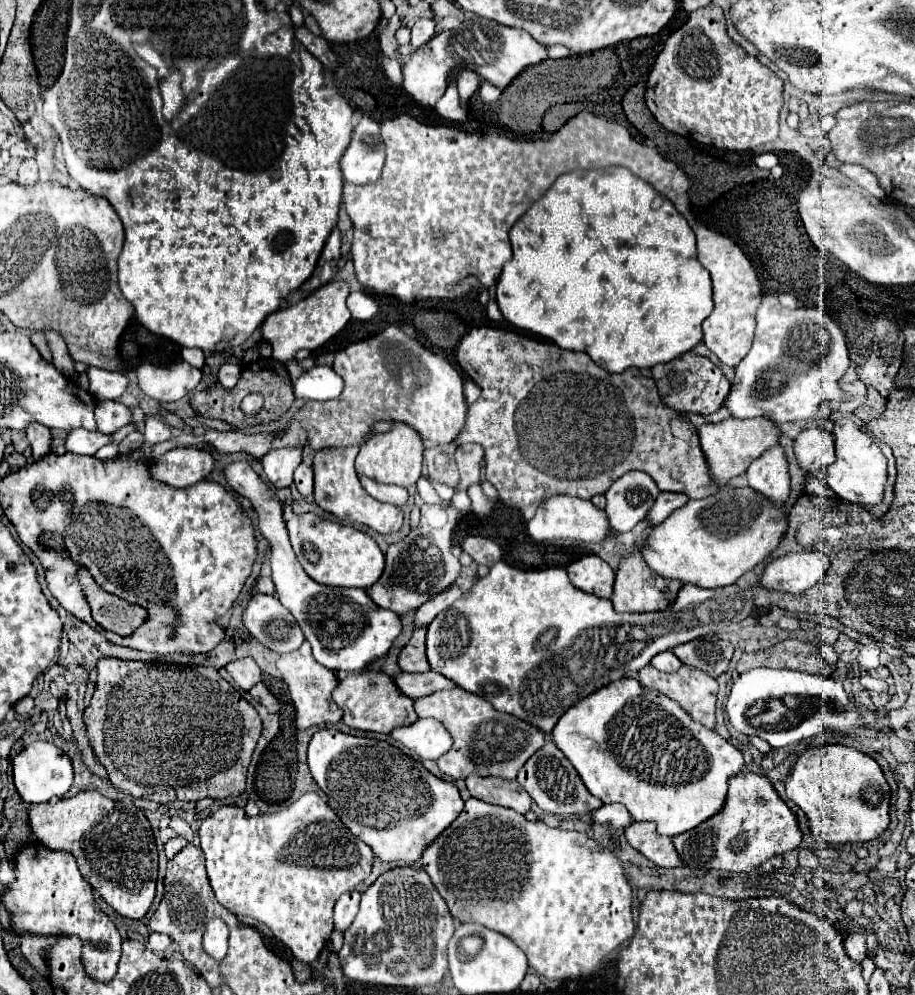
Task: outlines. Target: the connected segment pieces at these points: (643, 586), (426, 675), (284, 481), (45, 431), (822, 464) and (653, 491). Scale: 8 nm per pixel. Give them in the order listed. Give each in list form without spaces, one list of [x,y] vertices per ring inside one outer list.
[[[635,548],[635,552],[623,558],[619,564],[611,602],[617,612],[637,612],[637,614],[639,612],[661,612],[661,610],[667,610],[675,602],[679,588],[681,588],[681,582],[663,582],[663,578],[657,578],[649,570],[645,560],[641,558],[639,548]]]
[[[423,672],[423,674],[399,674],[395,676],[395,684],[401,688],[403,694],[407,694],[409,698],[417,700],[423,698],[427,694],[433,694],[437,690],[445,690],[445,688],[455,688],[455,682],[449,682],[449,678],[441,676],[439,672]]]
[[[273,450],[261,458],[261,464],[275,488],[287,488],[293,484],[293,470],[301,464],[301,450]]]
[[[31,422],[25,432],[27,432],[27,440],[29,440],[31,448],[33,448],[35,460],[43,458],[43,454],[49,452],[49,444],[51,444],[51,432],[49,432],[49,428],[41,426],[37,422]]]
[[[821,428],[803,430],[793,442],[793,452],[803,476],[815,476],[835,462],[833,434]]]
[[[627,472],[623,474],[607,492],[605,492],[605,498],[607,498],[607,506],[605,506],[605,512],[609,516],[609,522],[613,526],[613,530],[617,532],[629,532],[633,526],[637,526],[641,520],[645,520],[645,516],[649,514],[653,502],[657,500],[657,494],[661,490],[657,488],[655,480],[645,474],[645,472]]]

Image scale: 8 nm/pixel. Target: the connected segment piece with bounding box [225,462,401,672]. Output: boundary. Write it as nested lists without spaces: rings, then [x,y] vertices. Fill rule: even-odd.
[[[235,462],[225,470],[227,482],[233,490],[253,502],[259,514],[259,530],[267,538],[271,548],[273,584],[279,602],[295,616],[307,642],[313,648],[313,658],[335,672],[361,672],[371,662],[383,658],[397,634],[401,632],[401,620],[391,610],[375,606],[365,590],[359,588],[333,588],[311,580],[295,558],[289,542],[287,526],[283,520],[283,506],[275,492],[257,476],[247,462]]]

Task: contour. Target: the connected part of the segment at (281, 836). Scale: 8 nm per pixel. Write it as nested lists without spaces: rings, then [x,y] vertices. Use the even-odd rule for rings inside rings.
[[[317,794],[301,796],[287,810],[257,814],[253,818],[247,816],[243,808],[225,804],[201,822],[199,838],[207,860],[207,876],[219,904],[233,912],[243,924],[245,918],[267,924],[269,937],[281,940],[293,952],[293,956],[305,964],[315,962],[323,946],[329,942],[333,932],[335,902],[343,892],[353,890],[369,876],[375,856],[365,842],[361,842],[343,826],[331,806]]]

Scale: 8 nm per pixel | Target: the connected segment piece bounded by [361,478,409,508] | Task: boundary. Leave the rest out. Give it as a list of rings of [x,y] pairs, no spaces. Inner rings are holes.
[[[361,478],[361,484],[379,502],[387,502],[387,504],[393,504],[397,508],[401,508],[401,506],[407,504],[409,492],[405,488],[399,488],[399,486],[383,486],[383,484],[377,484],[377,482],[369,480],[369,478]]]

